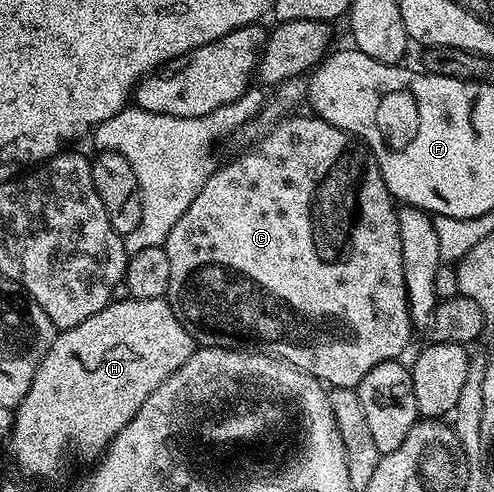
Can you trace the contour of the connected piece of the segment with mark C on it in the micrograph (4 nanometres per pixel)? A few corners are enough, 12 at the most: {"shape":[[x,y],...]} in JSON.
{"shape":[[289,115],[174,222],[197,345],[355,389],[414,326],[371,152]]}

